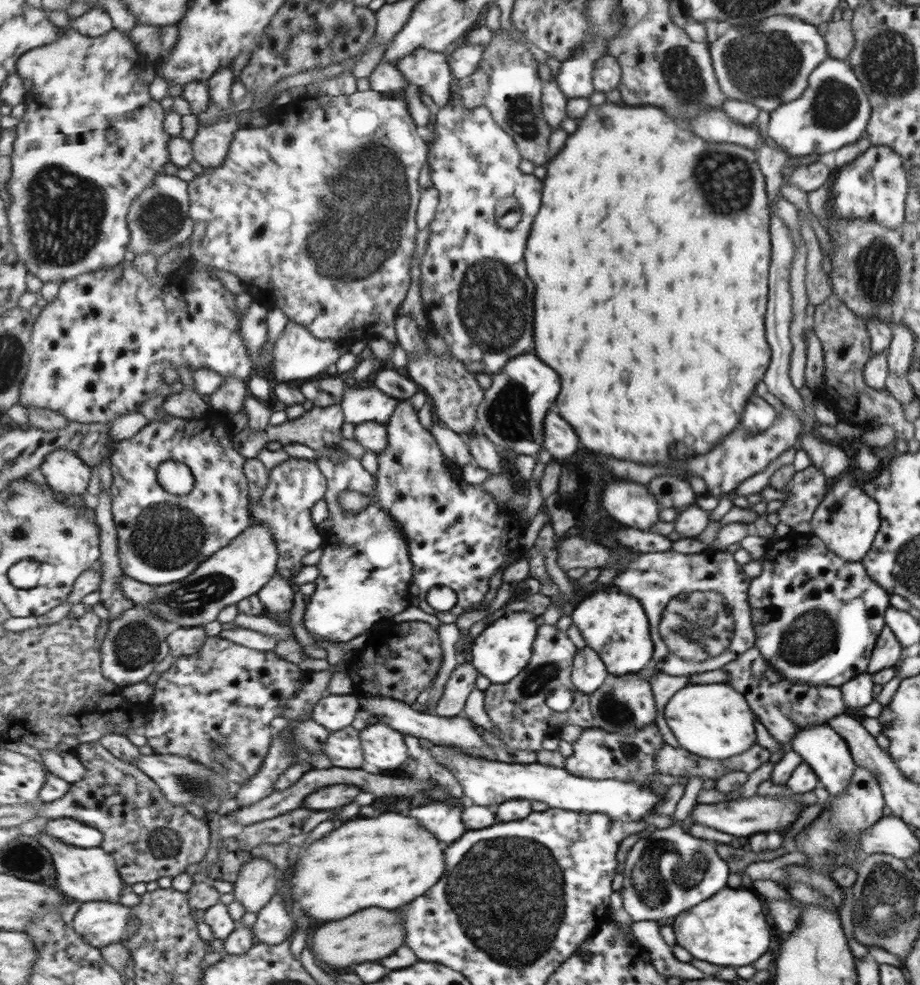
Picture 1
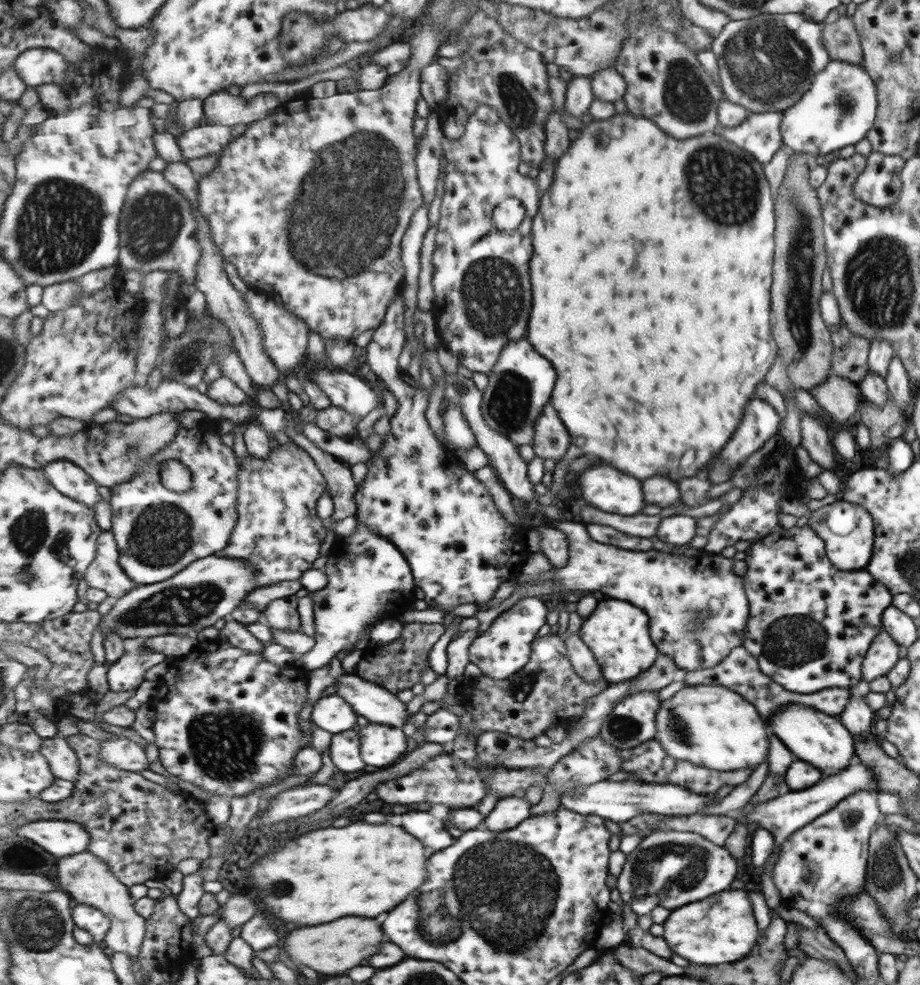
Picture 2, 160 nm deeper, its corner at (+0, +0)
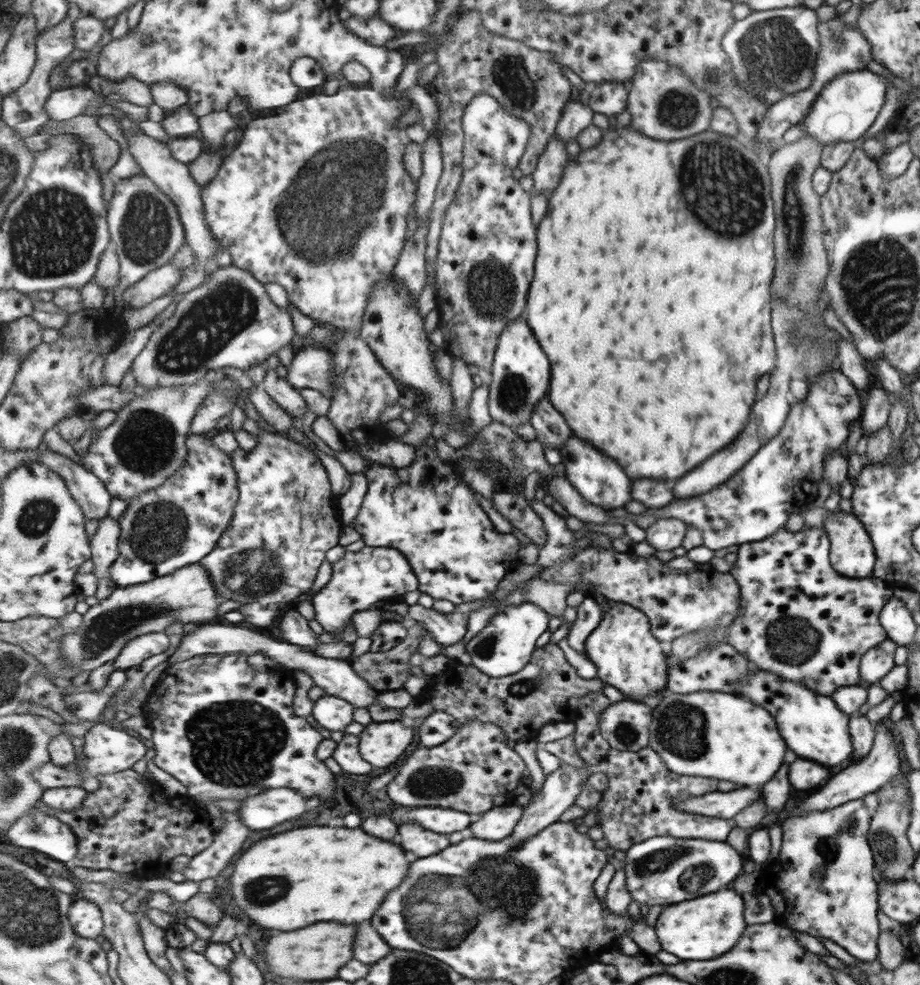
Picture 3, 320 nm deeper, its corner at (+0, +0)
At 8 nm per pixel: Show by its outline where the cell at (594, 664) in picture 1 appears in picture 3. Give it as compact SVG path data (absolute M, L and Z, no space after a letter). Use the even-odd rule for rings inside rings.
M533 579L526 581L524 586L524 596L528 598L529 603L537 604L547 611L549 616L557 617L562 624L567 624L569 629L573 622L564 618L564 612L567 610L567 596L575 590L574 586L562 585L556 582L547 582L543 579Z

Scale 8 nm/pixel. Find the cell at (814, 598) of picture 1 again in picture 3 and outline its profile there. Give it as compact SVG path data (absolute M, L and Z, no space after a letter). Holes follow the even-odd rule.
M803 526L799 531L791 532L783 528L774 535L766 539L759 540L757 543L743 543L738 545L736 560L732 564L729 573L736 580L739 589L738 613L732 618L732 621L726 626L726 637L724 642L732 646L739 654L752 662L757 669L761 669L781 677L791 682L799 682L813 692L823 696L833 694L839 687L850 687L859 685L857 678L857 662L862 655L870 648L877 646L886 638L886 632L878 621L878 614L881 607L892 597L892 587L887 586L880 578L869 576L867 578L845 578L842 574L830 564L829 561L829 537L823 528L813 528Z

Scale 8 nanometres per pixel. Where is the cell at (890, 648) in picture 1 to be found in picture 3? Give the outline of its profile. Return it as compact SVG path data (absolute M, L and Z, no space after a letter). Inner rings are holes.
M887 638L870 648L859 661L859 672L865 685L876 683L893 668L893 651L896 644Z

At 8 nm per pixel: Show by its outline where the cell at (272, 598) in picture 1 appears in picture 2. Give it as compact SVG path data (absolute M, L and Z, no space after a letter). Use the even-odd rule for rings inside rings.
M295 595L279 598L263 611L262 620L269 628L301 632L301 616L297 606L299 606L299 598Z

